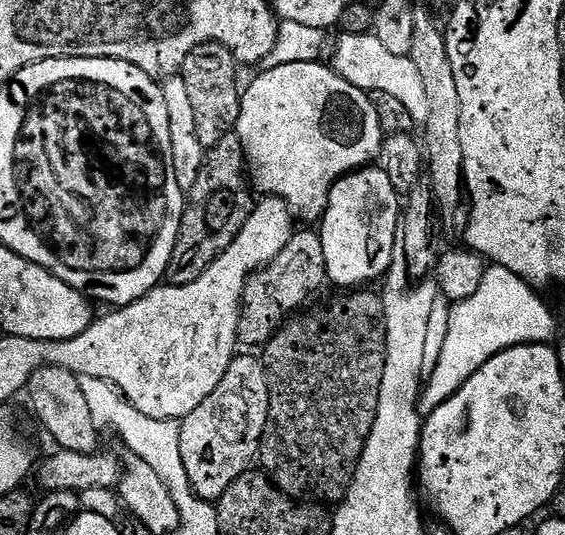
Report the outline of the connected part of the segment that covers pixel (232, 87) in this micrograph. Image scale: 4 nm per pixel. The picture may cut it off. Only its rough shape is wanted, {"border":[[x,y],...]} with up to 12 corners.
{"border":[[221,43],[197,46],[180,69],[206,150],[232,134],[239,65]]}

